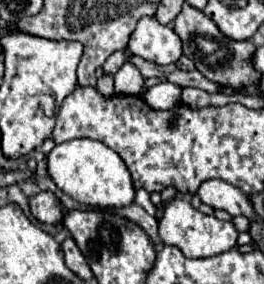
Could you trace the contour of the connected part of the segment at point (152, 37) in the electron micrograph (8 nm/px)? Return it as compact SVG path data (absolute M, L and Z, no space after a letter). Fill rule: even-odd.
M146 16L132 32L128 52L148 62L168 66L176 64L182 56L182 40L170 26L164 26L156 18Z

